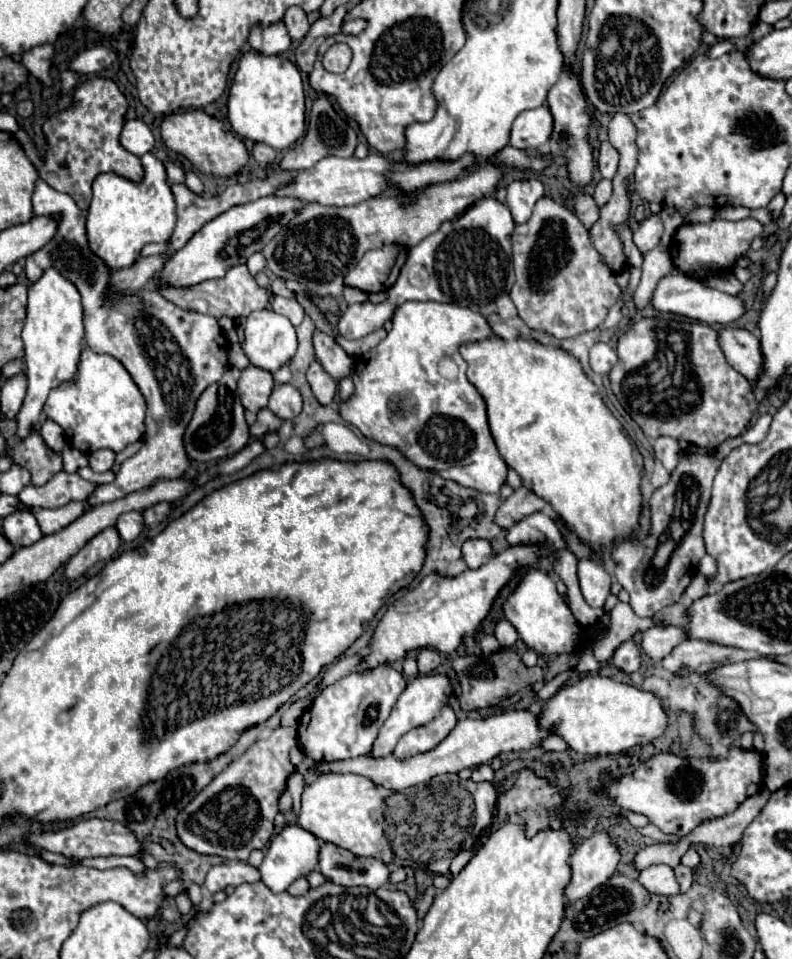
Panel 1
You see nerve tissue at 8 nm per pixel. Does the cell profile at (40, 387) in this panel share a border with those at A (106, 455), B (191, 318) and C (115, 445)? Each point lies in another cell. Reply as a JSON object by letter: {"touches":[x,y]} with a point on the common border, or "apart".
{"A":"apart","B":{"touches":[76,290]},"C":{"touches":[63,382]}}

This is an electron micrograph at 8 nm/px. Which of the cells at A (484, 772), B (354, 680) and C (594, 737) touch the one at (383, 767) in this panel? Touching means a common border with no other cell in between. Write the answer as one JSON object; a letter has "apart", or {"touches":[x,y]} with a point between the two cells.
{"A":{"touches":[478,765]},"B":{"touches":[342,760]},"C":{"touches":[541,728]}}

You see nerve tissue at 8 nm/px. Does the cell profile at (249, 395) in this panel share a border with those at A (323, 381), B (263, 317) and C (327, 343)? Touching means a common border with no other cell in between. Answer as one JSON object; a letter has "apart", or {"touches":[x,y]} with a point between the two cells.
{"A":"apart","B":{"touches":[262,368]},"C":"apart"}

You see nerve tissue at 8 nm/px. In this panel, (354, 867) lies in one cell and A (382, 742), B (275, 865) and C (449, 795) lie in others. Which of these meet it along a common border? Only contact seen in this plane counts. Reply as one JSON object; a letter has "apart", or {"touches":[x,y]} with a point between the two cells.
{"A":"apart","B":{"touches":[318,855]},"C":{"touches":[354,853]}}

